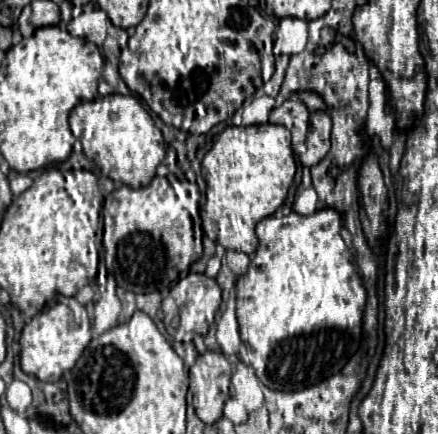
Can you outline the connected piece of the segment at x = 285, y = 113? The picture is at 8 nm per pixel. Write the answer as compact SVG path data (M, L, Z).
M284 100L270 112L270 122L286 126L292 134L292 144L302 144L308 132L308 108L300 100Z

